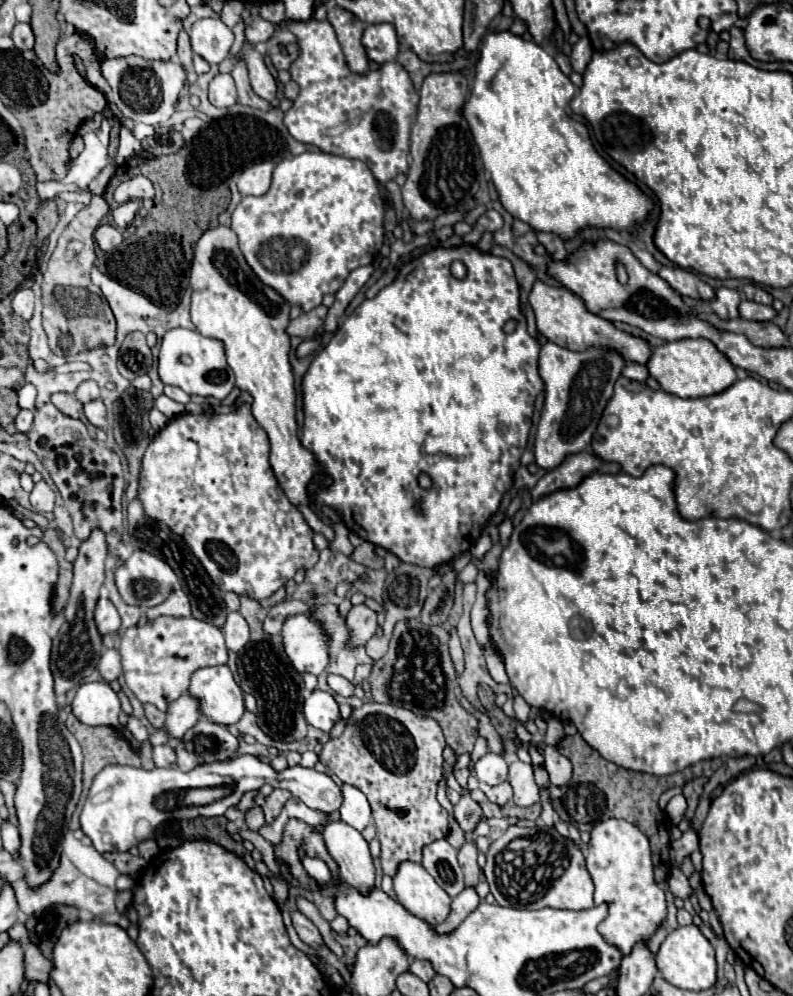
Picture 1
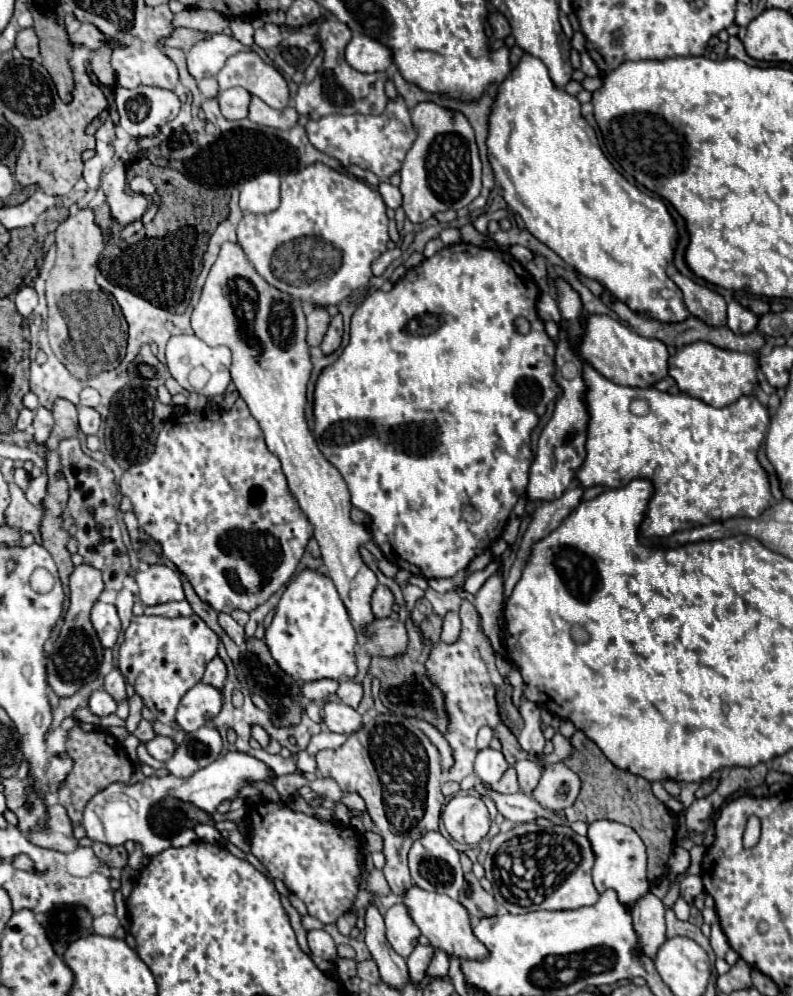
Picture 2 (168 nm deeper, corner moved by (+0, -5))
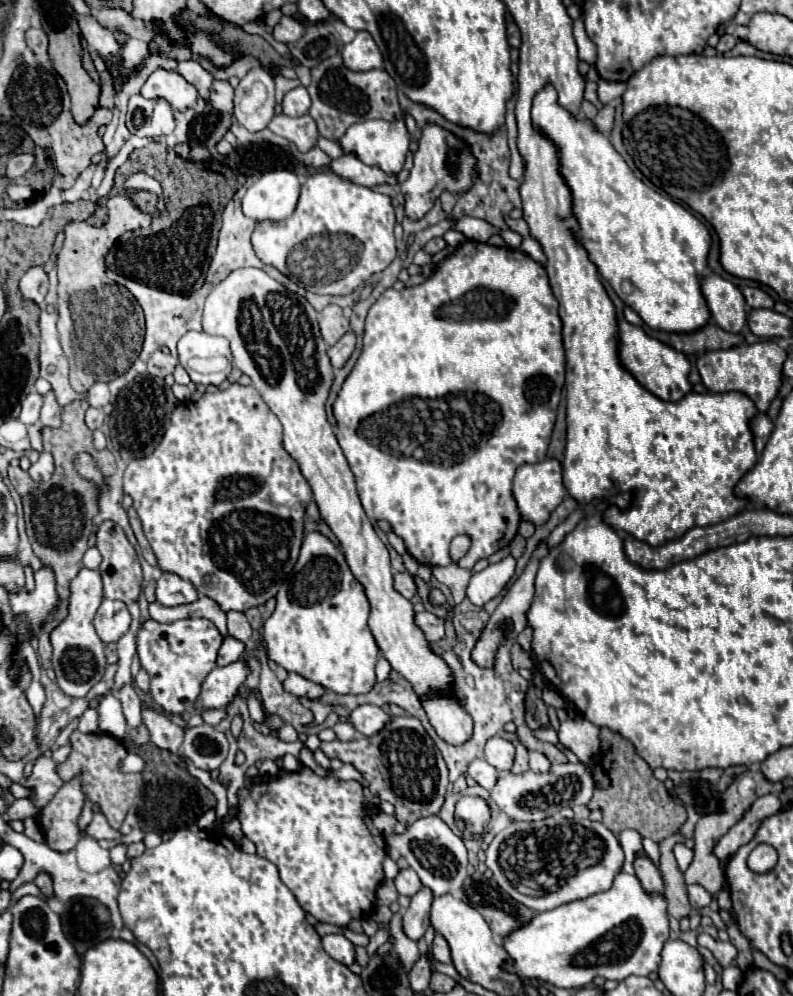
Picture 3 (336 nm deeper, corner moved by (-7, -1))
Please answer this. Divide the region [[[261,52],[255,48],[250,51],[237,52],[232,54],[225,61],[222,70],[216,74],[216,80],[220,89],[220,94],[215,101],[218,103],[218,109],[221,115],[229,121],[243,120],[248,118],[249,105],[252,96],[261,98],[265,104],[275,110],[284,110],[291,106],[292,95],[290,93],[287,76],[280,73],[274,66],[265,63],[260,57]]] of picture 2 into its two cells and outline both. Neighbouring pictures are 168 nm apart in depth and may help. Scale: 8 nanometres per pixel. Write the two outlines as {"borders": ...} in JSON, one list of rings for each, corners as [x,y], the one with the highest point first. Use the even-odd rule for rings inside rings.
{"borders":[[[[251,48],[250,51],[237,52],[237,54],[229,56],[222,70],[216,74],[219,89],[220,91],[225,91],[234,87],[242,87],[251,92],[252,96],[261,98],[270,108],[284,110],[292,104],[292,95],[287,86],[288,78],[280,73],[274,64],[269,65],[265,63],[260,55],[261,52],[255,48]]],[[[234,87],[220,91],[215,101],[221,115],[229,121],[243,120],[248,118],[249,105],[252,100],[251,92],[245,88]]]]}

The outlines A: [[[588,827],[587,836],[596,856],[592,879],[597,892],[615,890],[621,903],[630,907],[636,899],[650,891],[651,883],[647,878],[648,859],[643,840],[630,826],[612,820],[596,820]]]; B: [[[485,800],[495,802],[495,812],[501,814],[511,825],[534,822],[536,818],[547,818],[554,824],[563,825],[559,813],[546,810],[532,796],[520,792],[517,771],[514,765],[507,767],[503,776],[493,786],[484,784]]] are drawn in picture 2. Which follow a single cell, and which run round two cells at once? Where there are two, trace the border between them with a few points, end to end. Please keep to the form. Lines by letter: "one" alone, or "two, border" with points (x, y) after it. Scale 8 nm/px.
A: one
B: two, border (490, 788), (508, 794), (519, 791)

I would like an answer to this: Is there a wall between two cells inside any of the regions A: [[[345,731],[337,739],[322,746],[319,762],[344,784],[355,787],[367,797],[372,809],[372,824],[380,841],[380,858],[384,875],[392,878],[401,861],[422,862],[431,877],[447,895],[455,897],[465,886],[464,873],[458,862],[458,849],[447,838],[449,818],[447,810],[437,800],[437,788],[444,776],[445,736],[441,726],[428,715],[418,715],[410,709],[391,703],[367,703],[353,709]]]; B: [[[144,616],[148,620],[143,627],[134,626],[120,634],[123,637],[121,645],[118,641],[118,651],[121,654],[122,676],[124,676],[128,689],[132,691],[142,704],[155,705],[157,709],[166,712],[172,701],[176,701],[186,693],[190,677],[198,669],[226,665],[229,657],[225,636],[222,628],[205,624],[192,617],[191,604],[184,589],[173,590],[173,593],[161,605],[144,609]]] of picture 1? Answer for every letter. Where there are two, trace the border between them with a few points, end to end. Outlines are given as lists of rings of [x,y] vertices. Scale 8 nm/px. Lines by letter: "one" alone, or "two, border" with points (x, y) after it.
A: two, border (445, 838), (434, 840), (428, 844), (421, 851), (422, 861)
B: two, border (191, 616), (161, 615), (148, 622)

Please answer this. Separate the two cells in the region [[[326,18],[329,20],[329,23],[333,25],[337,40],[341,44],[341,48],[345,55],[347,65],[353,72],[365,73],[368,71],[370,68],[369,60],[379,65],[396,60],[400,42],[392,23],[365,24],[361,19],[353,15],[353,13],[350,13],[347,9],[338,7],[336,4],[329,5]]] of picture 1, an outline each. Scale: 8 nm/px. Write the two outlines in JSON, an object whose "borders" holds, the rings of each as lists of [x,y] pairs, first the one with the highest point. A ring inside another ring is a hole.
{"borders":[[[[336,4],[329,5],[326,18],[335,29],[349,69],[355,73],[368,71],[369,60],[362,42],[366,24],[350,11],[342,9]]],[[[392,23],[366,24],[362,42],[368,60],[379,65],[396,60],[400,42]]]]}

